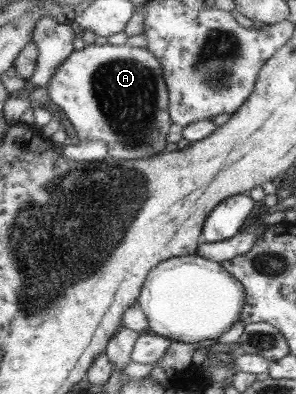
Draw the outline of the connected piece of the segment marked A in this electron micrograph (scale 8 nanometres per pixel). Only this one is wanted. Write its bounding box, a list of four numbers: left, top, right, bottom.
[45,43,175,159]

